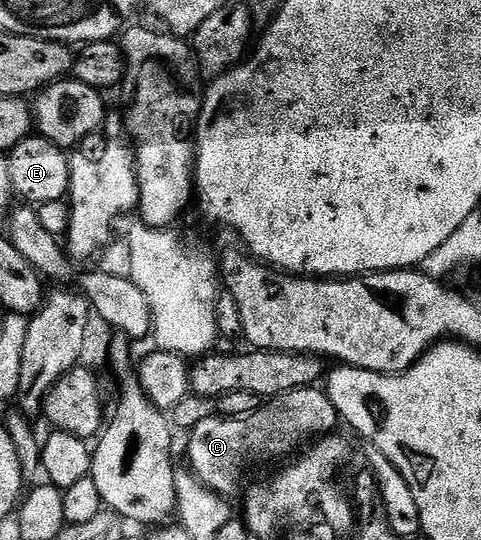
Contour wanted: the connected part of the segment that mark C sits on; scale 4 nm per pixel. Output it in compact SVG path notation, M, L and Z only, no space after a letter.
M316 385L269 398L252 415L215 418L197 421L196 428L188 439L187 466L211 491L225 497L232 497L236 490L241 490L244 470L251 463L256 463L259 459L276 459L279 455L291 456L291 451L299 443L307 444L323 436L324 427L336 429L342 423L328 394Z

